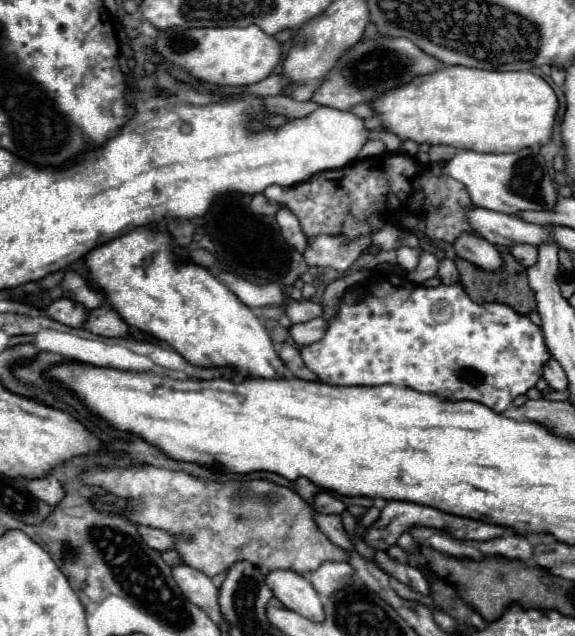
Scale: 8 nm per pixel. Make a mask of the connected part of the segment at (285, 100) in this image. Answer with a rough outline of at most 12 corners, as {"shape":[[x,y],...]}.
{"shape":[[282,95],[263,97],[269,112],[290,118],[307,116],[321,106]]}

